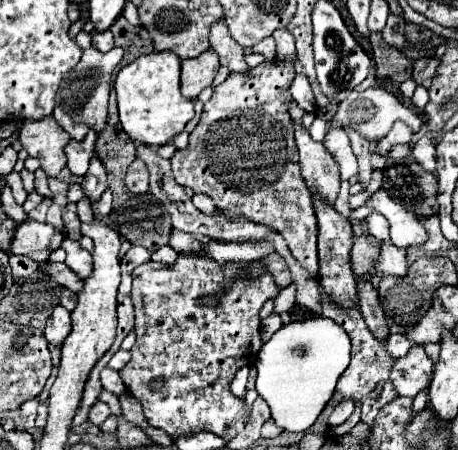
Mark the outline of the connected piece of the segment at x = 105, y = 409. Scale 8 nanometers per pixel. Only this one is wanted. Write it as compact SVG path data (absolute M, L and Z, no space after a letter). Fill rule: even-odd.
M97 402L97 406L93 406L93 410L89 414L89 420L93 422L93 426L101 426L109 416L111 416L109 406L103 404L103 402Z

